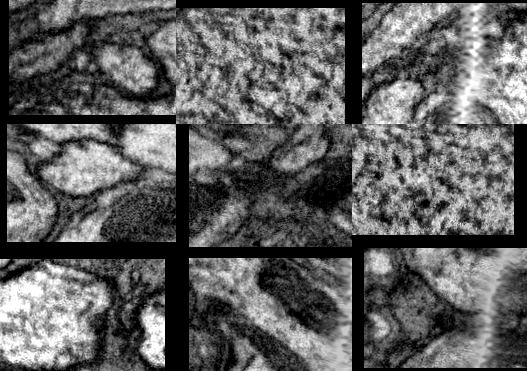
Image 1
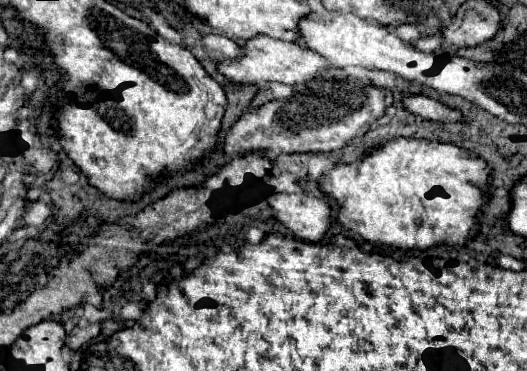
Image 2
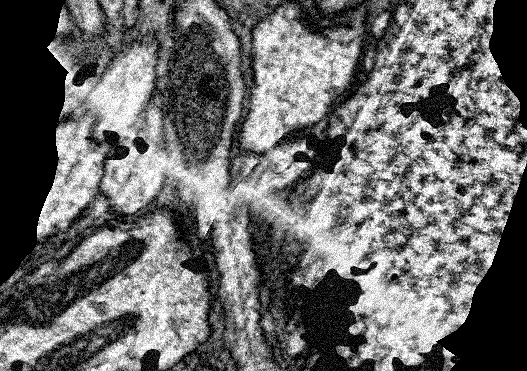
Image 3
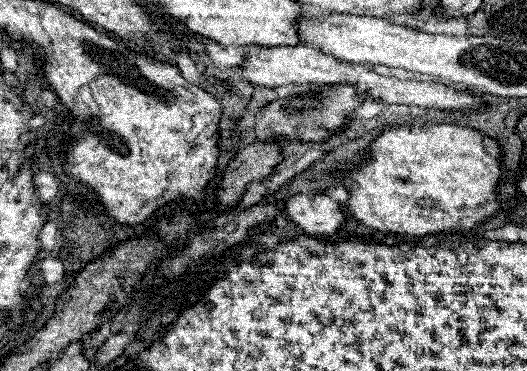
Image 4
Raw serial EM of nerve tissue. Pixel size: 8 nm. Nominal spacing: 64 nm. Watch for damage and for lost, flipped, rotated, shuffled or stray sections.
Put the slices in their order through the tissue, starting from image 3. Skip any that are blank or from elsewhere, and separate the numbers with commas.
3, 1, 2, 4

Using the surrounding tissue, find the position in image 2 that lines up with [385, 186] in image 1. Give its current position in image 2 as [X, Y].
[396, 331]

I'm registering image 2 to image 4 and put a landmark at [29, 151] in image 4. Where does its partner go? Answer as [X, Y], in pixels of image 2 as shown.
[35, 124]

